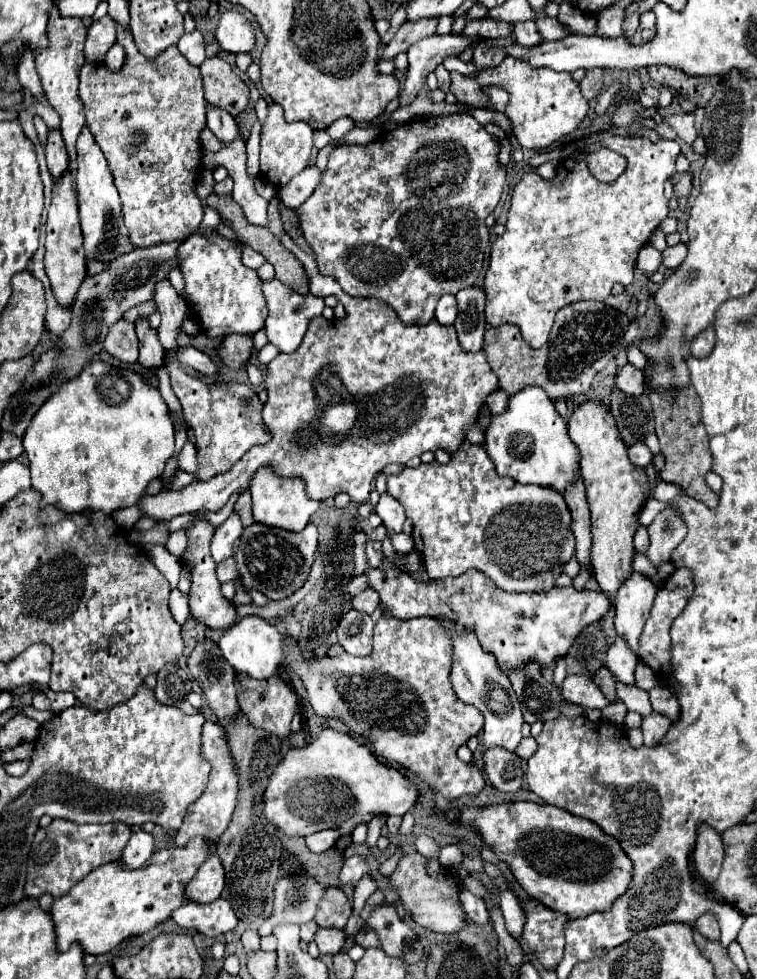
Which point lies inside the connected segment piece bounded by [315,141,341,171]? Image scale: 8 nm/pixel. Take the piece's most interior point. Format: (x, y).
(322, 159)

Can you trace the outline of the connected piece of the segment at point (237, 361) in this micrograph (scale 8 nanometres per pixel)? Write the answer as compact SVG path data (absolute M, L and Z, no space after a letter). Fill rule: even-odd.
M227 335L221 341L221 347L217 349L219 363L225 367L245 367L249 363L249 357L253 355L253 335L251 337L239 337L239 335Z

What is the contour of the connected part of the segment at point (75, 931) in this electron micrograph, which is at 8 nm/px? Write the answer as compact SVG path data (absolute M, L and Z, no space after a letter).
M195 837L185 849L163 847L155 851L147 865L139 869L125 869L123 861L115 861L91 871L71 893L53 901L51 917L55 921L57 947L67 951L77 941L85 953L101 955L115 949L127 937L143 935L165 923L179 905L187 903L183 889L213 851L215 845L207 845L203 837Z

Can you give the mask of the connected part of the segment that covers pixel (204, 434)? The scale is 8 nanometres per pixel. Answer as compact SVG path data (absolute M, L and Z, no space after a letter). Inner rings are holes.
M167 365L171 387L183 405L187 425L195 435L197 447L197 473L195 481L209 481L219 473L227 473L253 445L269 441L269 431L263 423L263 405L257 393L243 383L205 383L197 377L183 373L179 365Z

